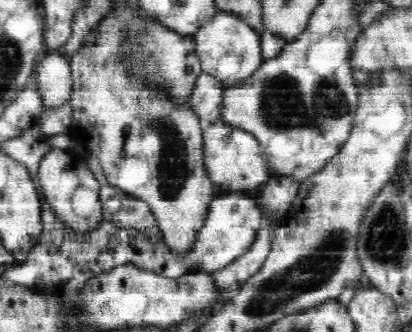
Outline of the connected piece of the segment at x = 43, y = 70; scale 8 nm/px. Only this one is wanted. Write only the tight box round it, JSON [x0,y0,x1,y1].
[37,50,72,111]

